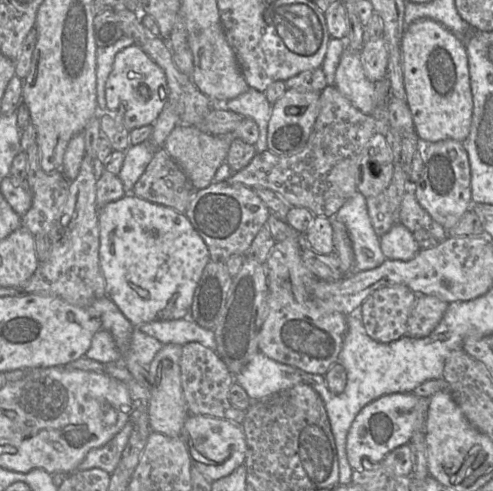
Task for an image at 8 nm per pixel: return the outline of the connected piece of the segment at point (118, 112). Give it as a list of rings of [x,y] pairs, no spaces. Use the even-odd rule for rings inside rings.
[[[137,44],[119,51],[105,86],[106,104],[110,113],[120,117],[131,131],[153,125],[168,103],[168,85],[164,71]]]

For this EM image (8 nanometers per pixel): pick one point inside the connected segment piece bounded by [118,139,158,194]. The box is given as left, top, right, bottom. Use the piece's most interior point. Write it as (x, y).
(137, 157)

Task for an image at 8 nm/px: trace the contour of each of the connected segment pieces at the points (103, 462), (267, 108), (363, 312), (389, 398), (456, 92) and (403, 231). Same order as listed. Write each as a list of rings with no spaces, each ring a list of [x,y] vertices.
[[[129,421],[122,430],[104,446],[90,450],[77,470],[82,471],[100,468],[112,474],[121,462],[122,453],[132,430],[133,424]]]
[[[254,88],[225,103],[227,110],[238,113],[242,117],[251,118],[259,128],[259,138],[256,142],[256,153],[261,153],[267,148],[267,129],[271,117],[272,104],[267,100],[265,93]]]
[[[405,285],[382,287],[371,293],[358,311],[369,337],[390,343],[405,336],[416,296]]]
[[[413,393],[384,395],[364,406],[355,417],[346,438],[346,455],[353,470],[362,470],[366,464],[382,463],[395,448],[409,443],[416,431],[424,431],[429,398]]]
[[[417,20],[405,27],[402,36],[402,67],[406,102],[418,138],[422,142],[465,141],[472,123],[473,99],[462,39],[439,22]]]
[[[401,223],[380,237],[383,254],[390,260],[409,261],[420,251],[420,247],[410,230]]]

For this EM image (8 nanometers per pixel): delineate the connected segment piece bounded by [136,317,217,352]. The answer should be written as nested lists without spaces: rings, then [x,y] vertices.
[[[190,317],[151,321],[136,327],[139,327],[141,332],[156,338],[163,345],[184,345],[190,342],[198,342],[214,352],[217,350],[214,330],[202,328]]]

